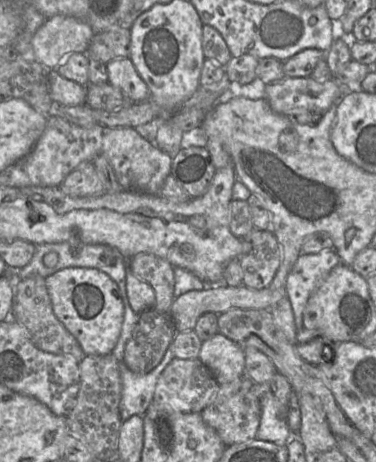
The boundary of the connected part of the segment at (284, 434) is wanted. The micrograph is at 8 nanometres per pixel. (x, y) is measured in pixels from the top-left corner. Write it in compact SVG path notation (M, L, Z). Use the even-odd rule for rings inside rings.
M270 390L261 399L261 420L256 438L287 445L295 433L289 428L286 420L278 417L278 400Z

